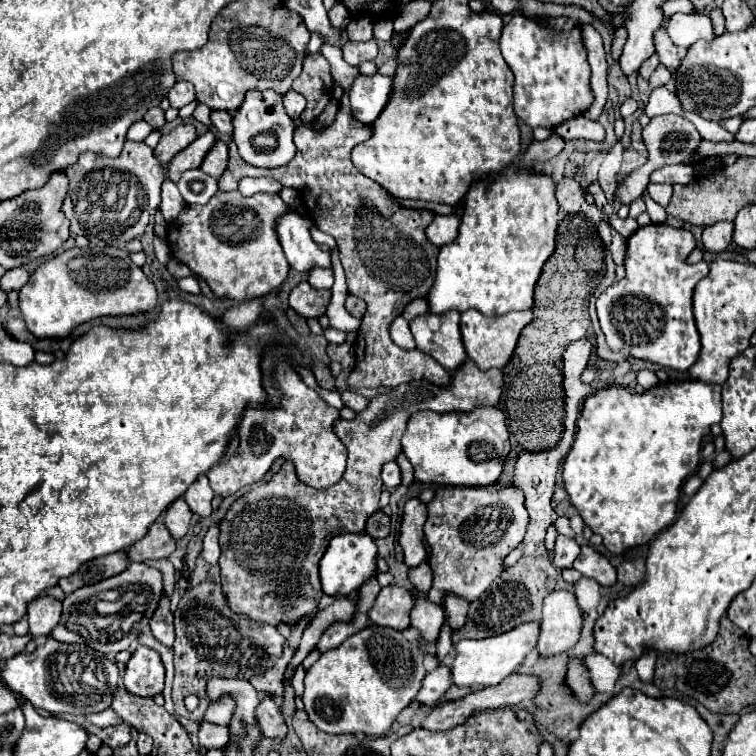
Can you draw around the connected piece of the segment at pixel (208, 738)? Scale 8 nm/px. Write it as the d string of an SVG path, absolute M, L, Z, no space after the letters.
M202 722L200 730L198 730L198 740L200 746L204 748L222 748L228 742L230 734L228 734L228 726L218 726L212 722Z

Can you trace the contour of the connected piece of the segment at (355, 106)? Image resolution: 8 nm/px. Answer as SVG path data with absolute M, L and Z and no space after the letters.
M358 76L350 90L352 114L364 124L372 124L388 104L392 88L394 76Z

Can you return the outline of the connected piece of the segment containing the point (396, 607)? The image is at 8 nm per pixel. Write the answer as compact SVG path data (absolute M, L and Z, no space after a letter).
M390 584L380 590L380 594L374 600L374 606L368 612L368 618L376 626L388 626L394 630L404 630L410 626L410 610L414 606L414 600L410 598L410 592L402 586Z

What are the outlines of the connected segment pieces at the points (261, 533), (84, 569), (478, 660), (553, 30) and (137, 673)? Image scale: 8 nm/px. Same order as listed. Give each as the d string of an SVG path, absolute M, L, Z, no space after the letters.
M466 360L452 374L452 388L438 388L428 380L400 384L386 394L374 396L366 410L354 420L338 420L336 434L348 448L348 464L342 480L326 490L302 484L290 462L282 466L268 482L252 488L232 502L220 522L220 568L222 588L228 606L262 624L286 624L316 612L322 598L318 562L328 542L340 532L362 532L368 516L378 510L382 492L382 464L392 462L402 452L400 438L408 418L418 410L450 412L472 410L474 406L496 406L502 396L502 370L482 372L472 360Z
M126 550L122 552L114 552L110 556L100 556L100 558L94 558L86 564L82 564L78 568L78 572L66 576L60 580L60 586L66 594L72 594L74 590L82 588L82 586L88 586L88 584L96 584L104 578L110 578L110 576L116 576L120 572L124 572L128 568L130 560L126 556Z
M530 622L530 624L520 624L518 628L504 632L502 636L492 636L486 640L460 640L460 644L454 644L456 658L450 666L454 686L486 688L502 682L524 662L528 652L532 652L532 648L538 642L538 632L540 632L538 622Z
M514 14L504 26L500 36L500 50L514 72L514 112L532 128L556 128L562 122L576 118L590 108L594 94L590 88L590 64L586 62L586 46L582 42L582 24L568 16L558 18L528 18L524 14Z
M138 646L126 664L124 688L136 696L156 696L164 688L164 664L160 654Z

